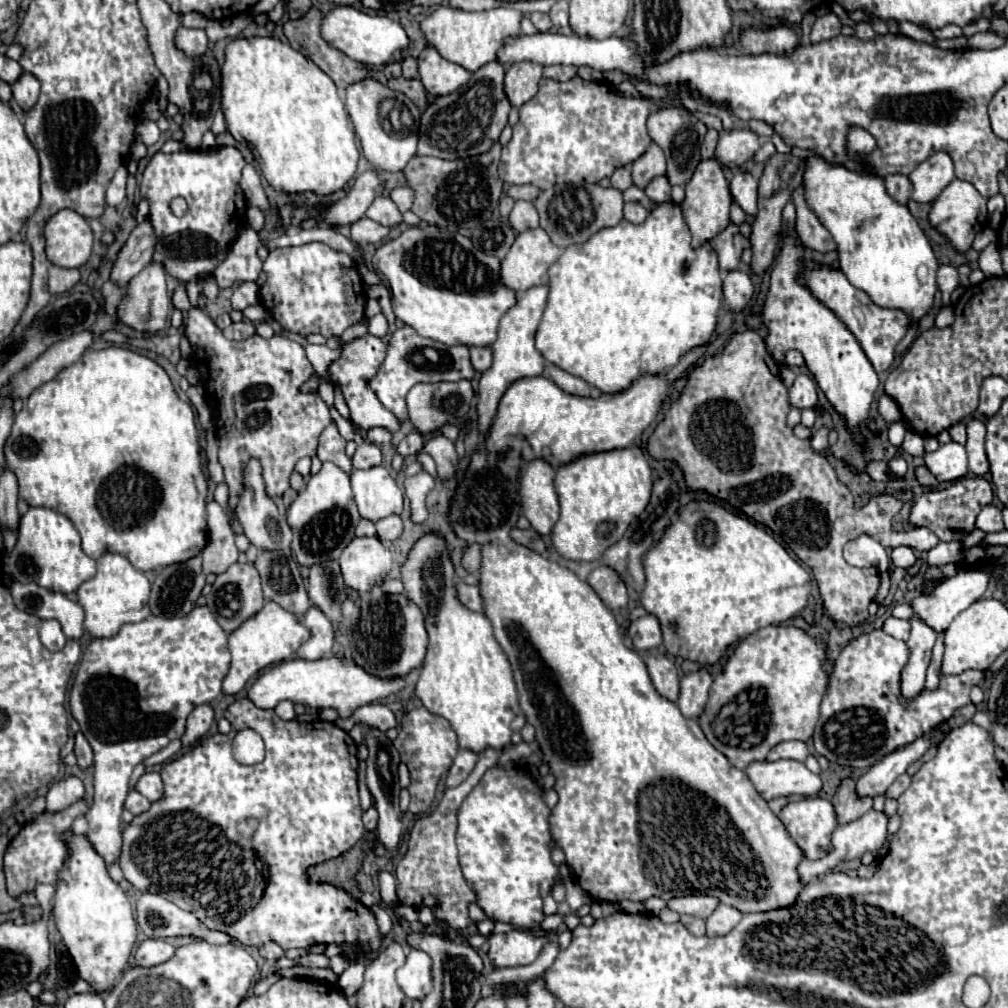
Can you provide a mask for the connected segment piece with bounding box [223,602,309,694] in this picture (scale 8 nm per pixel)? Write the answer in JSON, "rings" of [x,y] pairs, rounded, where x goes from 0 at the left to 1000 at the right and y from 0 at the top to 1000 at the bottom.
{"rings":[[[265,597],[255,611],[249,611],[235,623],[235,627],[227,629],[227,647],[231,651],[227,669],[221,675],[221,688],[237,688],[247,673],[251,673],[257,665],[287,655],[295,643],[307,633],[307,625],[285,605],[281,605],[273,597]]]}

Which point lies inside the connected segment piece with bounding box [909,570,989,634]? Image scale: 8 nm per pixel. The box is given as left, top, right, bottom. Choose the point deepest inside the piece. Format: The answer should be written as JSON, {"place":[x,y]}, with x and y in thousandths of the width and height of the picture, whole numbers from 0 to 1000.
{"place":[931,604]}

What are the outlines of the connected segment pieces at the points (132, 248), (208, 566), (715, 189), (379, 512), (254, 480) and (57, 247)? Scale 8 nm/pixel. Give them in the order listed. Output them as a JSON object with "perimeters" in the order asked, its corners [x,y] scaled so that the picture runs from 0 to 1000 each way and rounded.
{"perimeters":[[[[148,214],[132,226],[128,232],[128,238],[116,252],[116,258],[112,260],[110,278],[116,284],[124,284],[132,274],[136,274],[150,258],[152,258],[152,246],[156,242],[156,234],[152,230],[152,222]]],[[[209,496],[205,498],[205,528],[207,528],[207,540],[201,544],[201,567],[203,569],[219,569],[229,560],[235,558],[237,546],[233,542],[233,530],[229,528],[227,514],[221,508],[221,504]]],[[[705,157],[705,159],[697,159],[688,177],[684,179],[684,183],[680,185],[680,200],[676,202],[678,206],[678,216],[680,220],[684,218],[684,228],[686,228],[686,244],[693,246],[695,242],[705,240],[711,230],[715,230],[715,226],[719,226],[719,222],[723,222],[723,206],[725,206],[725,192],[723,192],[723,181],[717,175],[715,165]]],[[[380,462],[350,466],[348,484],[356,510],[364,516],[374,518],[388,510],[398,510],[400,506],[400,488]]],[[[251,454],[245,458],[241,482],[243,482],[243,488],[239,490],[237,500],[235,500],[235,514],[241,522],[241,528],[247,534],[247,538],[251,542],[255,542],[257,546],[285,546],[289,542],[289,524],[285,522],[283,512],[277,510],[273,498],[263,490],[263,480],[261,480],[257,456]]],[[[59,208],[45,224],[47,256],[61,266],[82,264],[92,246],[92,230],[84,216],[74,208]]]]}

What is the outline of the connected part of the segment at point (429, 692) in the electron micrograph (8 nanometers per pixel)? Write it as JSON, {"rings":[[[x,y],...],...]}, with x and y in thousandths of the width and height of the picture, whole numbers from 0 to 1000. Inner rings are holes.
{"rings":[[[424,530],[406,548],[398,563],[402,589],[422,611],[426,627],[424,651],[412,681],[420,700],[445,714],[453,728],[455,742],[481,746],[481,742],[501,742],[507,738],[507,716],[517,706],[507,659],[493,639],[485,615],[477,607],[459,603],[451,589],[451,565],[443,550],[443,540],[432,530]]]}

